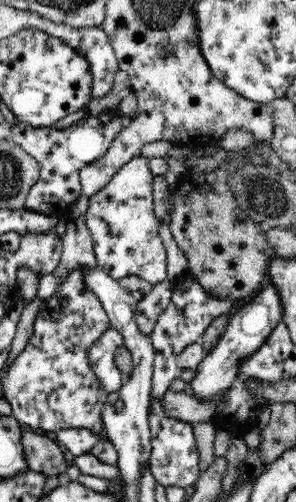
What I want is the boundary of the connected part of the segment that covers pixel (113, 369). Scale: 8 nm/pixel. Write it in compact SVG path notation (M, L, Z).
M111 327L88 349L90 366L108 393L118 391L125 382L124 375L114 360L116 347L122 346L124 346L122 334Z

